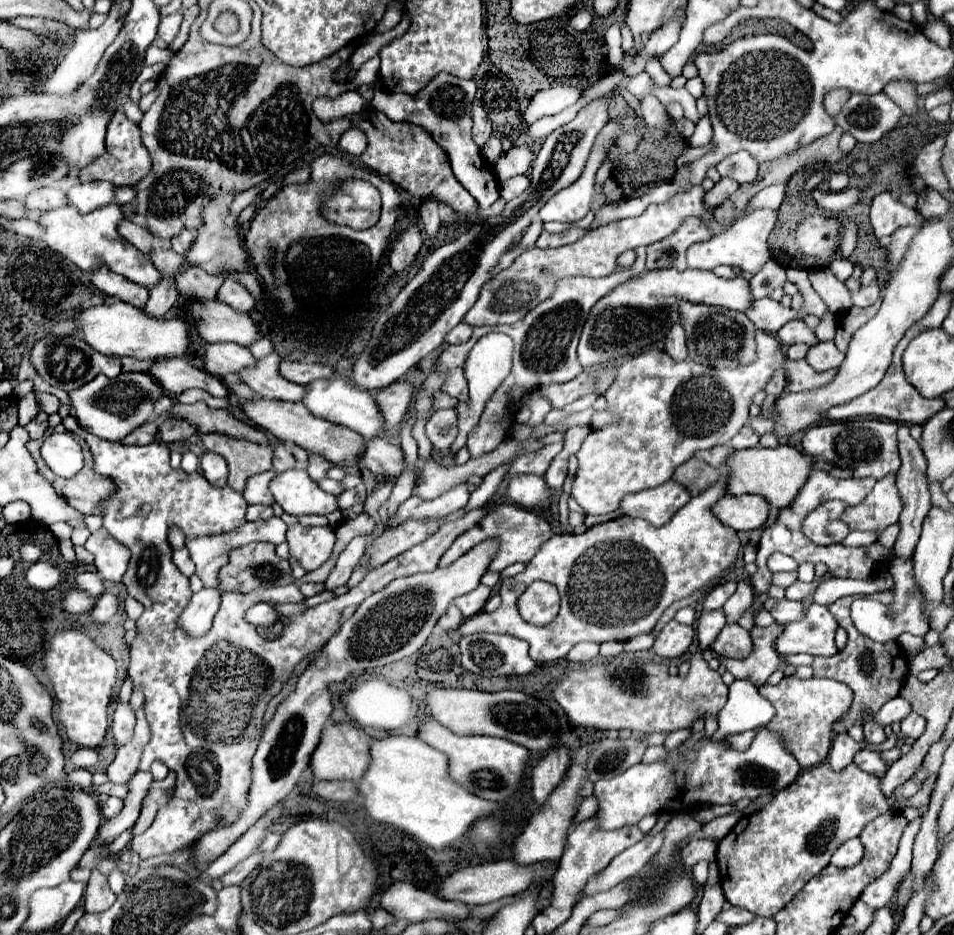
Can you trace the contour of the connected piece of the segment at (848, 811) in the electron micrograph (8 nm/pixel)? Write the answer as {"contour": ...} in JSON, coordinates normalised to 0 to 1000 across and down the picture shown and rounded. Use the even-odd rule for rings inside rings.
{"contour":[[[860,816],[841,825],[839,831],[813,848],[813,852],[799,865],[788,872],[780,872],[753,904],[753,927],[755,927],[755,944],[761,961],[797,981],[811,981],[826,964],[851,940],[860,929],[870,923],[872,912],[889,897],[899,895],[910,878],[920,872],[931,870],[933,859],[922,846],[922,831],[906,827],[895,816],[881,827],[874,827],[868,816]]]}

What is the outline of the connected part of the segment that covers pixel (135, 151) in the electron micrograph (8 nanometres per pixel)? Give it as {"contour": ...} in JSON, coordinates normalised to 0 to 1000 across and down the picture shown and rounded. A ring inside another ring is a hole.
{"contour":[[[122,119],[111,138],[111,164],[105,166],[101,172],[96,172],[96,176],[90,176],[84,183],[84,194],[90,196],[90,194],[109,191],[109,194],[117,194],[124,200],[143,198],[149,189],[155,187],[157,181],[159,181],[159,170],[147,149],[145,134],[140,129],[136,129],[128,119]]]}

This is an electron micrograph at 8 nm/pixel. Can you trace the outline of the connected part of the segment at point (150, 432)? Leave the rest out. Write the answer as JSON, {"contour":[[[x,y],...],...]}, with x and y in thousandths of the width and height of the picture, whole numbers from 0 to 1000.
{"contour":[[[155,450],[149,457],[145,457],[138,465],[134,465],[128,474],[130,476],[157,476],[164,472],[164,467],[166,467],[166,452]]]}

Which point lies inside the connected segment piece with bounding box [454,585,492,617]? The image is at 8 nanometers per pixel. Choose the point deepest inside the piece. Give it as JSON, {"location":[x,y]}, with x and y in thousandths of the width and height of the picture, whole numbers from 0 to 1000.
{"location":[493,646]}

